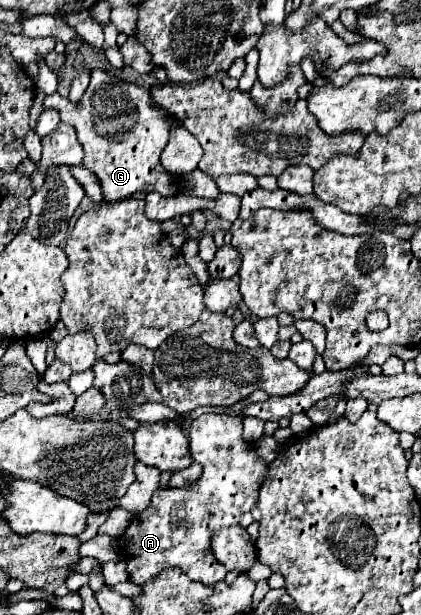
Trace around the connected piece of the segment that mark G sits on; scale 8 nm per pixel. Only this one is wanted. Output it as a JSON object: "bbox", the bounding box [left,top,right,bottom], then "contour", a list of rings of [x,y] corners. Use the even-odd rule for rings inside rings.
{"bbox":[42,67,178,201],"contour":[[[98,67],[98,69],[92,69],[90,85],[78,103],[72,103],[70,99],[64,99],[54,93],[54,95],[44,97],[42,109],[56,109],[60,113],[60,121],[70,123],[76,129],[78,143],[84,149],[82,167],[86,167],[88,171],[92,171],[98,177],[104,201],[122,201],[126,197],[132,197],[136,191],[142,191],[142,193],[156,191],[160,195],[176,195],[178,193],[176,179],[170,173],[166,173],[164,167],[160,165],[160,155],[170,137],[170,125],[166,123],[166,117],[160,117],[160,113],[156,113],[152,109],[150,93],[146,87],[120,81],[118,77],[106,73],[106,69]]]}

